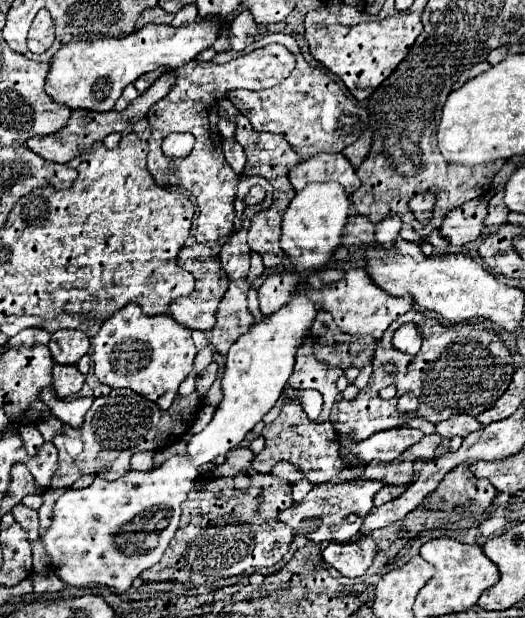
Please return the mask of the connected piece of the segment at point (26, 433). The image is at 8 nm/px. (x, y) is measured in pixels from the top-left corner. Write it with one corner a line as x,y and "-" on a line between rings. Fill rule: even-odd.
31,424
31,426
21,426
21,428
19,428
19,436
21,436
21,440
23,440
25,450
27,450
31,456
35,456
35,452
39,452
39,448
41,448
43,442
45,442
35,424

